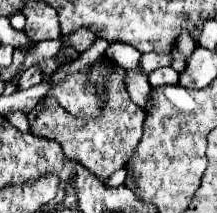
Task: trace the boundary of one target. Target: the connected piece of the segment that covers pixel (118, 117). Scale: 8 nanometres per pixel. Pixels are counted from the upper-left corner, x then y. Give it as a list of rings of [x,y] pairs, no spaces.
[[[97,61],[91,65],[89,71],[89,83],[99,85],[99,97],[101,97],[101,113],[95,119],[81,119],[77,115],[69,115],[55,97],[43,97],[37,107],[27,115],[31,133],[47,139],[59,141],[63,151],[67,151],[67,157],[73,161],[79,161],[85,165],[91,173],[95,173],[99,179],[111,177],[117,169],[125,167],[131,155],[137,149],[137,143],[143,135],[143,123],[145,123],[145,111],[139,109],[125,87],[125,75],[127,71],[121,65],[109,63],[105,67],[105,61]]]

